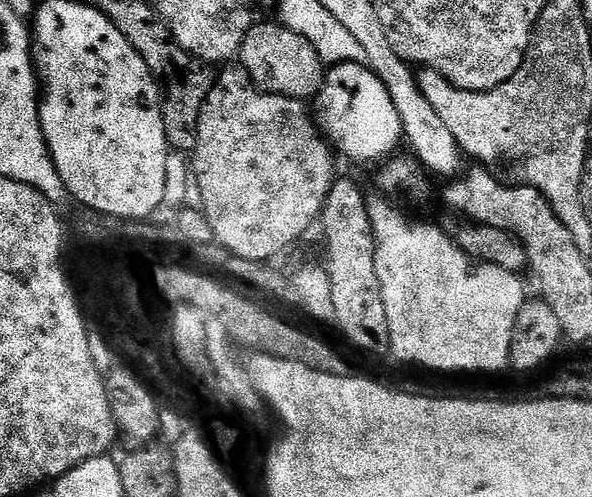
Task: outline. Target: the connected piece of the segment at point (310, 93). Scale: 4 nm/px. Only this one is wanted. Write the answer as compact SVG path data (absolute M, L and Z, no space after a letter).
M255 23L248 31L244 43L240 47L240 64L248 71L254 84L263 93L279 93L282 97L297 97L299 99L313 98L316 85L305 77L306 65L319 64L319 59L313 47L303 40L300 34L293 33L290 29L279 23L261 25Z

